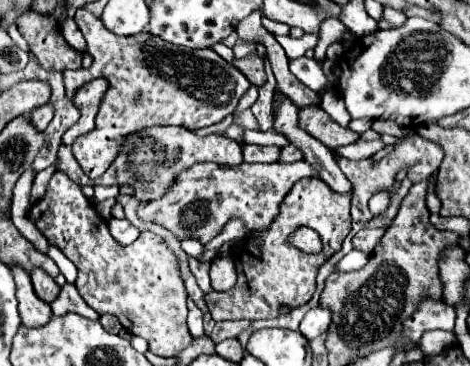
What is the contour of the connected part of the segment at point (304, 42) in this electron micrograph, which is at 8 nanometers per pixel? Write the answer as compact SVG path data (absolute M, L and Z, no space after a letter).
M304 35L300 39L294 39L294 37L276 37L276 41L282 45L282 49L286 51L286 57L288 61L294 61L296 57L302 57L308 49L314 49L316 47L316 41L318 41L318 35Z

